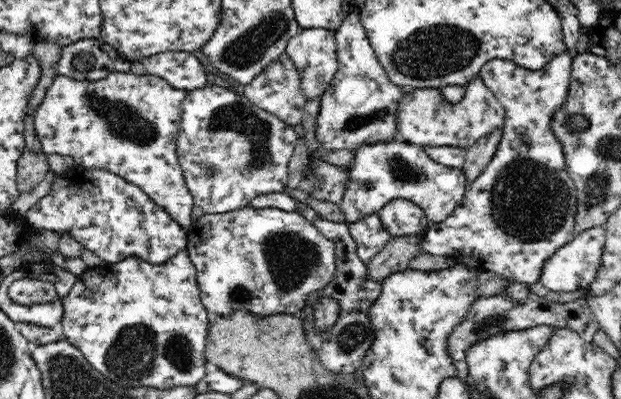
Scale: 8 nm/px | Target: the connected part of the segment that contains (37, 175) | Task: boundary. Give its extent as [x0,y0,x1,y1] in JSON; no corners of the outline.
[16,152,50,194]

